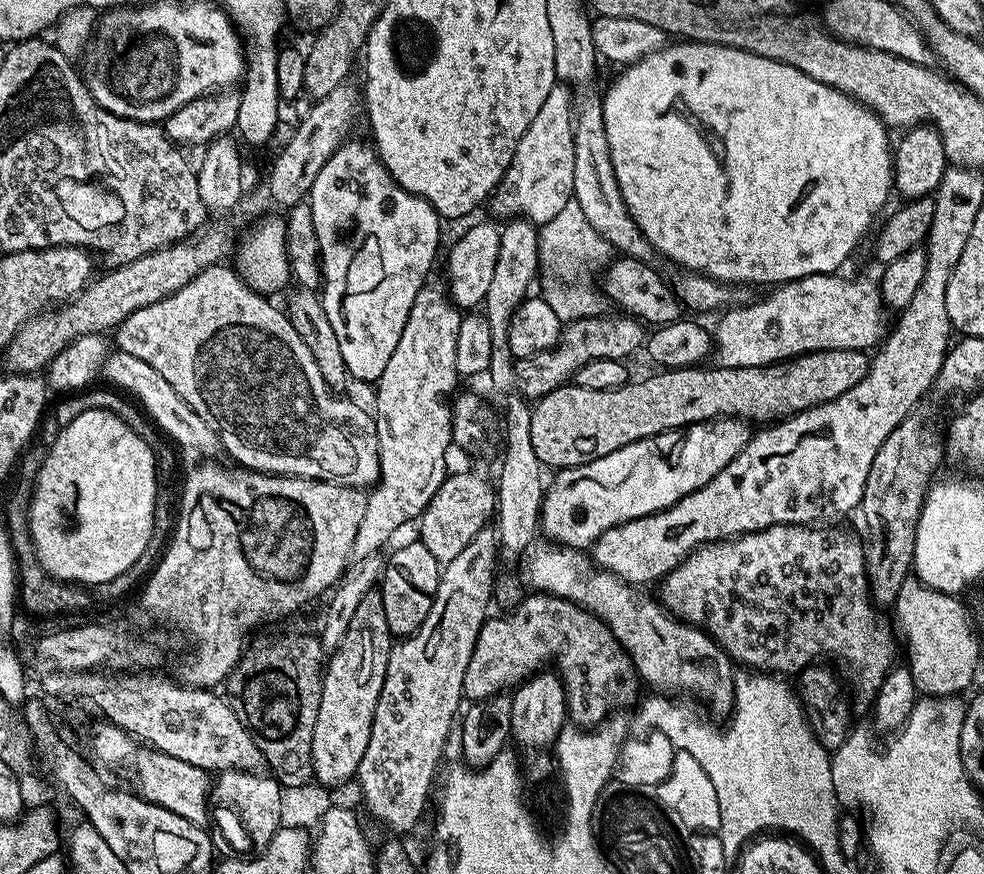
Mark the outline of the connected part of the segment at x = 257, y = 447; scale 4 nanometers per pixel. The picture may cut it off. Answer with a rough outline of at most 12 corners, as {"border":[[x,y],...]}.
{"border":[[221,262],[114,336],[239,467],[371,489],[373,413]]}

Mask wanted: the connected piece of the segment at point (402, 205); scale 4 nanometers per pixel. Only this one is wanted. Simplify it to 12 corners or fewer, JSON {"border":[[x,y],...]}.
{"border":[[371,143],[306,201],[326,318],[379,380],[429,279],[442,217]]}

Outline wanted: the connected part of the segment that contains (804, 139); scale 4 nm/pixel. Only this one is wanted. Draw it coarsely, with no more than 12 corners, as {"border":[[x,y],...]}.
{"border":[[669,42],[602,96],[653,253],[839,273],[889,129],[777,60]]}

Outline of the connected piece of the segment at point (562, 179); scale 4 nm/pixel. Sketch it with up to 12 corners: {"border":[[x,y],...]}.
{"border":[[554,87],[490,197],[550,222],[573,200],[573,95]]}

